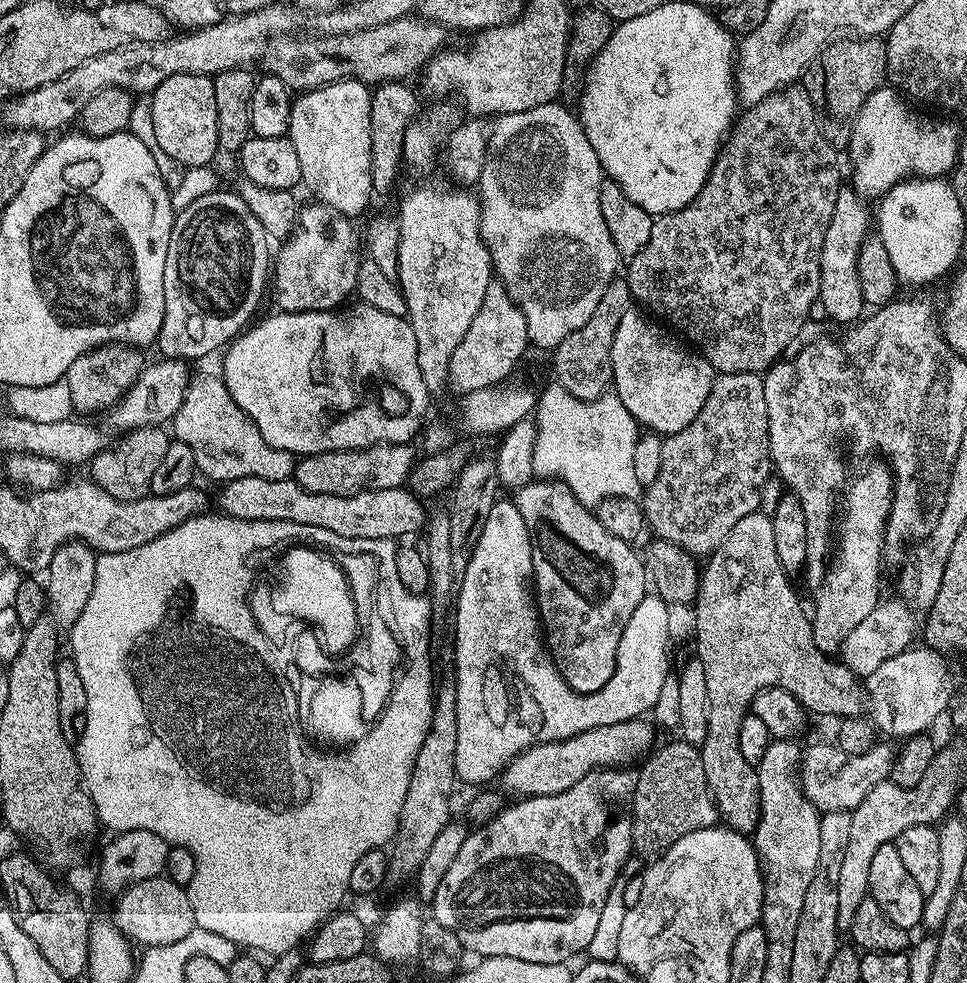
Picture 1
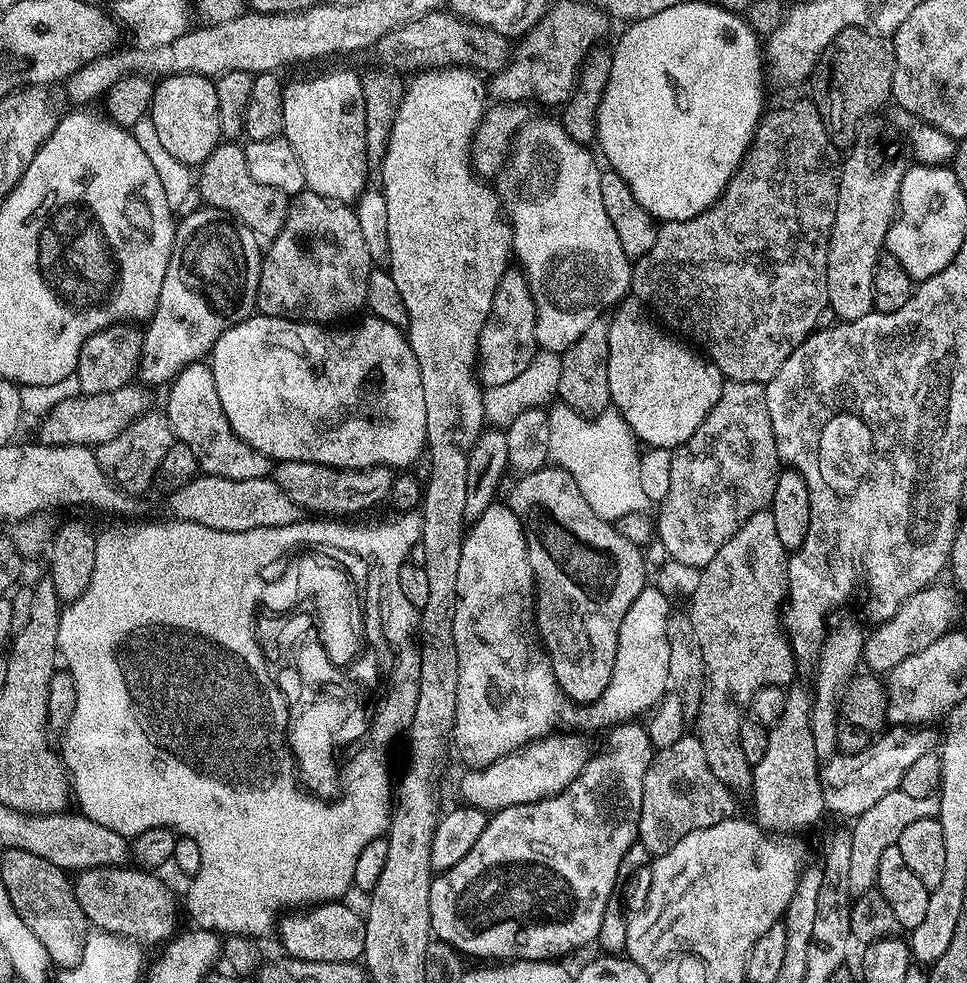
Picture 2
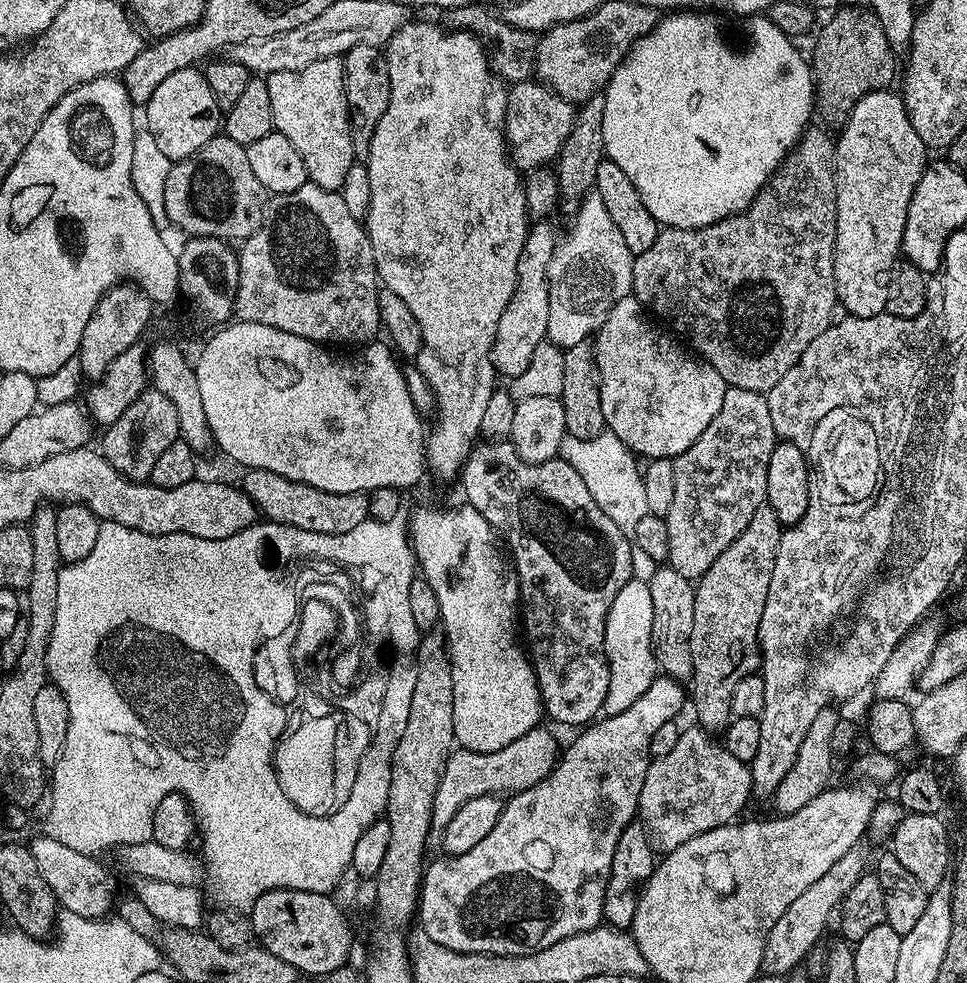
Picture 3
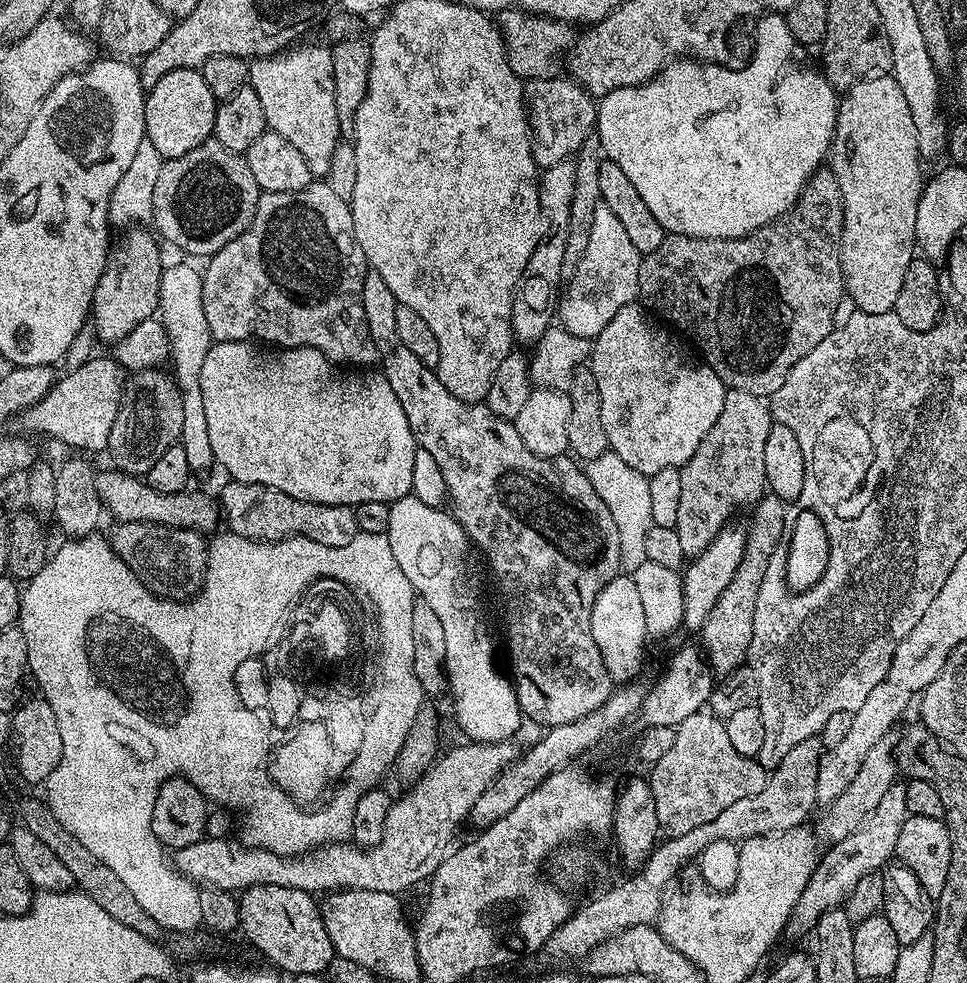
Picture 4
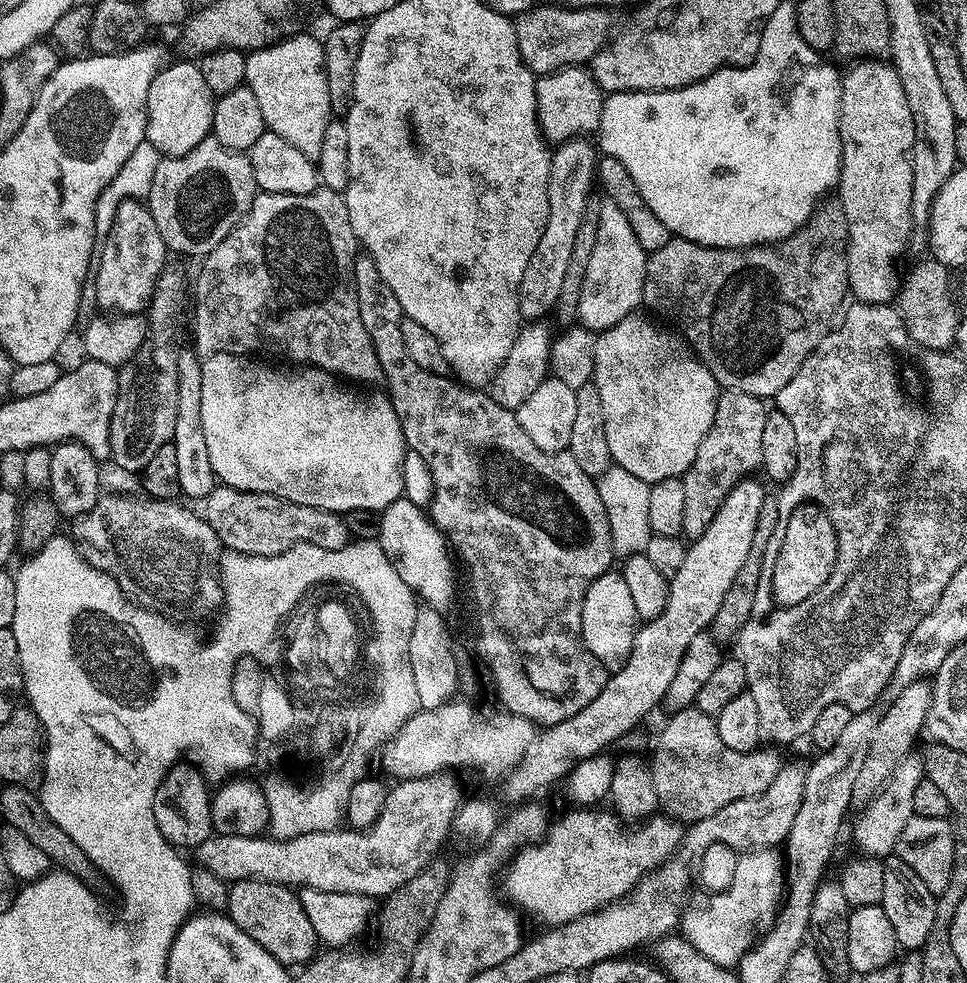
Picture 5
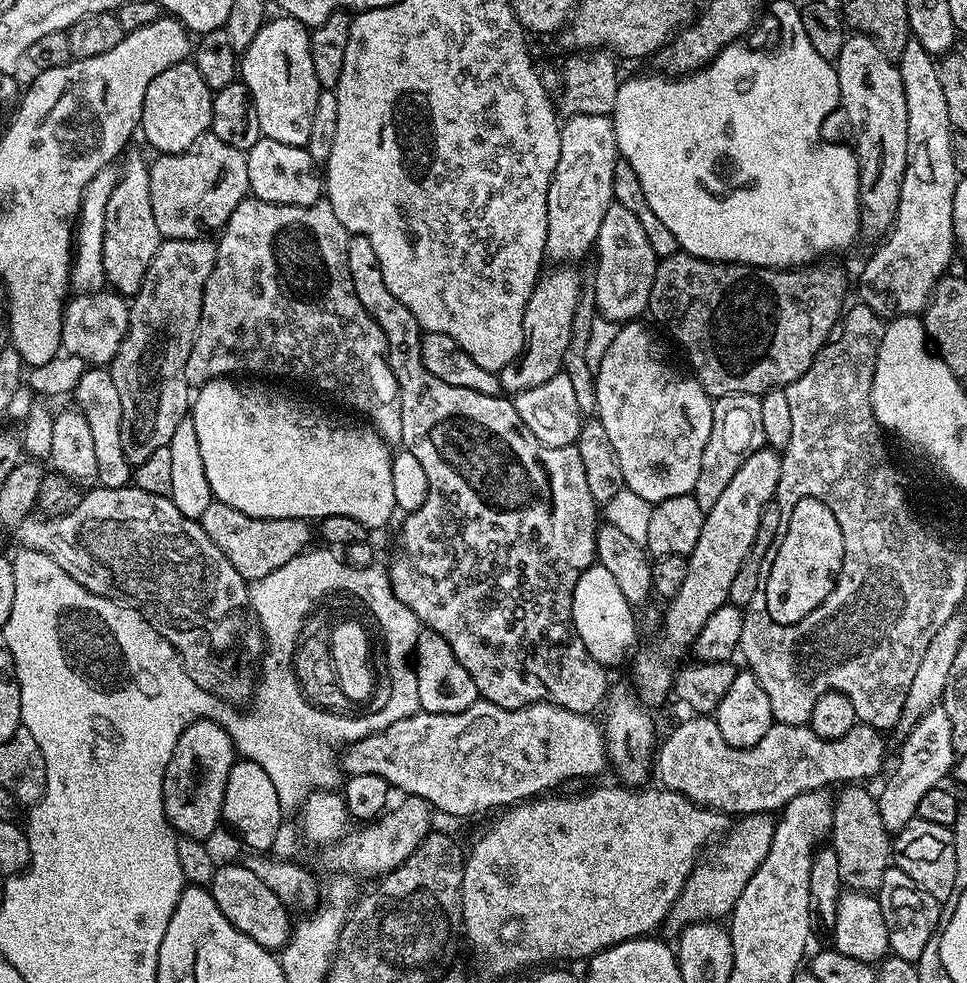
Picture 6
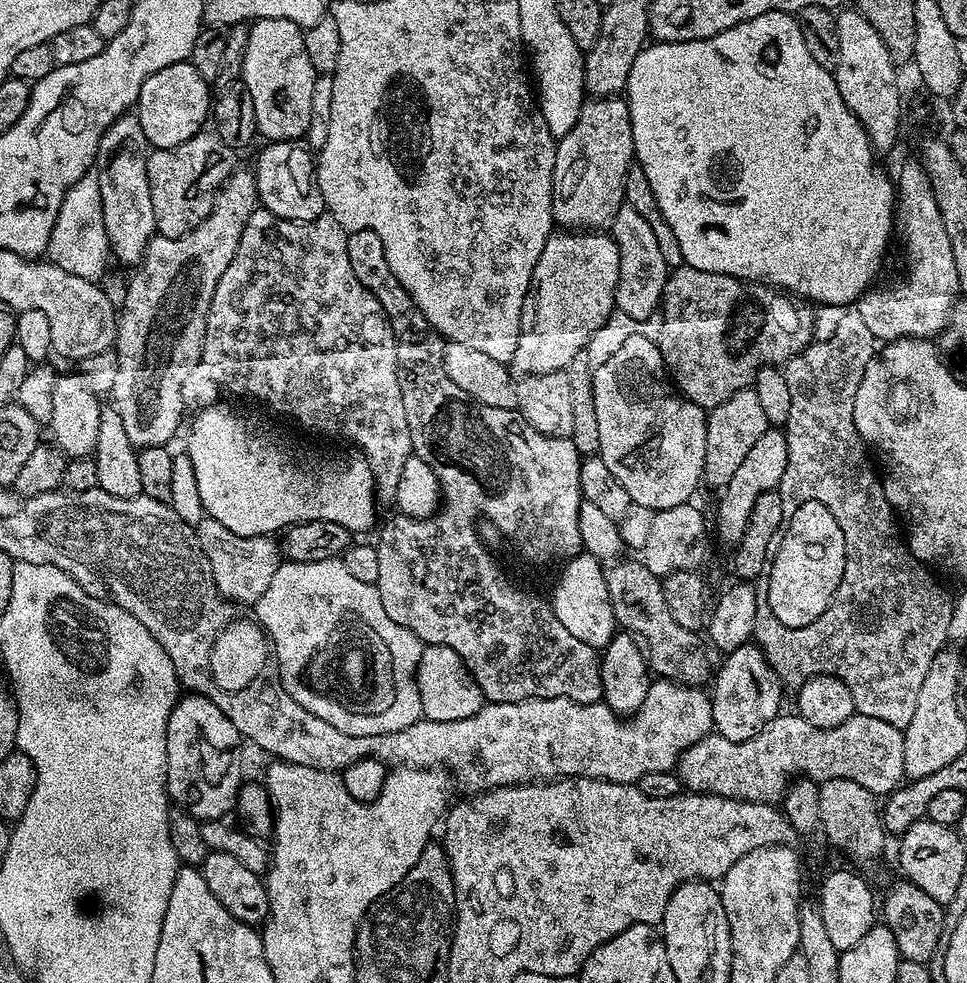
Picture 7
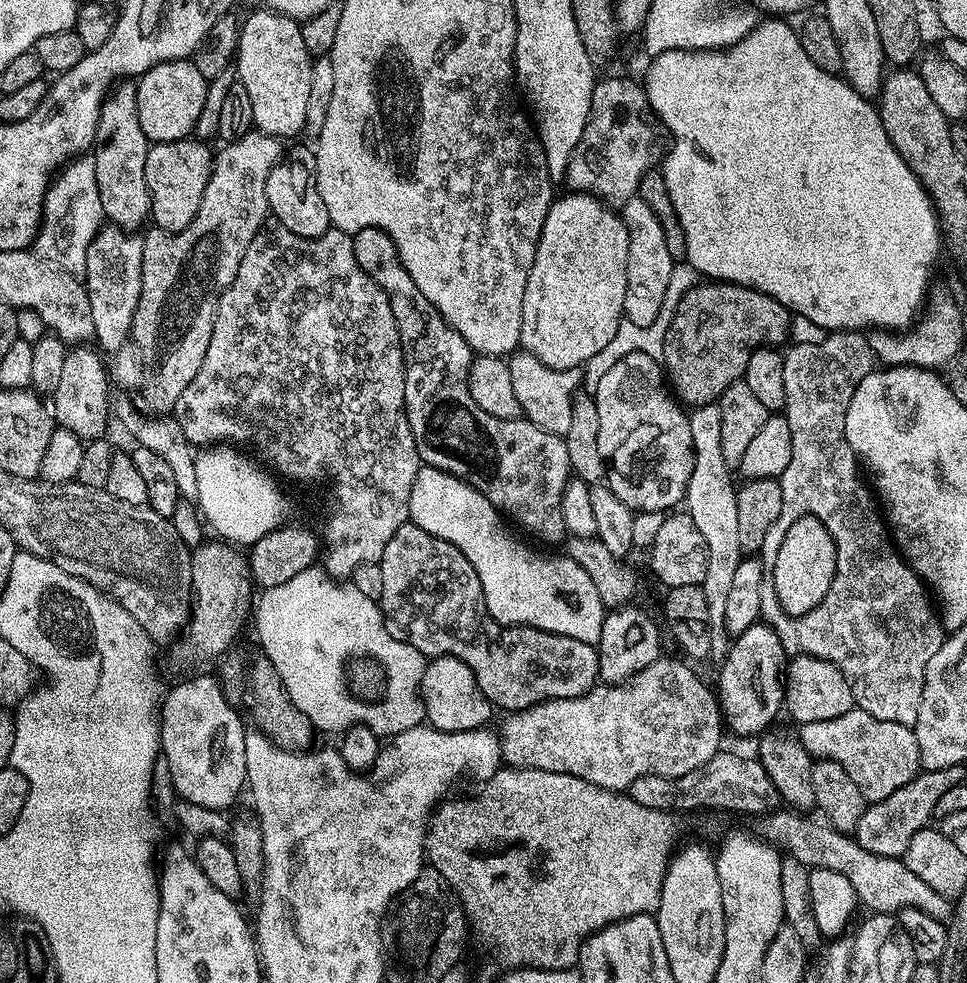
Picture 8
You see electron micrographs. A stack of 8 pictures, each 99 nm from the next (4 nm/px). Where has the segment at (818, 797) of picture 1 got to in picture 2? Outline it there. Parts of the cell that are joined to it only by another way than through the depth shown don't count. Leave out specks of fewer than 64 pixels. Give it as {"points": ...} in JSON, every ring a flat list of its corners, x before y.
{"points":[[892,726,868,743,866,750,858,750,858,754,845,756,837,754,831,757,820,769,820,789,825,809,829,813,832,811,840,816,855,818,866,814,866,810,870,810,874,802,886,798,886,794,897,791,902,782,902,774,906,774,907,768,917,758,922,758,922,754,937,751,938,732,933,728,932,726]]}

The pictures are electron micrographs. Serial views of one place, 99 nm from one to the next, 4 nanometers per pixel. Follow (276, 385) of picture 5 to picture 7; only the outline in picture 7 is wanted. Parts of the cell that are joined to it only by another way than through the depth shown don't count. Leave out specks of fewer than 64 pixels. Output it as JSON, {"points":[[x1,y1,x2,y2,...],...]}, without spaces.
{"points":[[224,402,199,409,193,416,196,417,188,432,186,455,194,466,194,478,198,478,198,498,202,498,205,513,211,519,222,522,226,530,239,536,272,536,276,532,283,533,293,524,311,520,336,522,351,534,368,532,372,527,377,527,377,497,374,495,376,477,363,454,303,456,300,452,291,452,290,449,259,436,234,409,227,408]]}

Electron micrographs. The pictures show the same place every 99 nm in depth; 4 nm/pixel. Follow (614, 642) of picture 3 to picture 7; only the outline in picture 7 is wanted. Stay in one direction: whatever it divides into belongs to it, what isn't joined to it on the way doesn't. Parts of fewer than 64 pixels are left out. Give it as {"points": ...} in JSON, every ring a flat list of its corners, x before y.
{"points":[[581,551,579,556,572,557,563,565,564,573,556,584,556,593,550,596,552,609,558,622,586,646,603,650,612,641,618,631,616,615,610,602,610,590,606,586,605,569,601,561,595,560,589,552]]}

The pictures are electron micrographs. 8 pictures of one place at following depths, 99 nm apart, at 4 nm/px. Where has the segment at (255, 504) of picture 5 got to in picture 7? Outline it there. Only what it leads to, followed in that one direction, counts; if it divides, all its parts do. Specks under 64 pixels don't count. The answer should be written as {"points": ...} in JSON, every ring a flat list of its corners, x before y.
{"points":[[211,518,201,520,195,525,195,530,202,554,206,554,210,562,220,595,240,606,259,605,262,594,266,594,266,586,270,586,270,578,274,578,282,563,281,545,277,541,275,544,272,536,239,536,226,530,222,522]]}

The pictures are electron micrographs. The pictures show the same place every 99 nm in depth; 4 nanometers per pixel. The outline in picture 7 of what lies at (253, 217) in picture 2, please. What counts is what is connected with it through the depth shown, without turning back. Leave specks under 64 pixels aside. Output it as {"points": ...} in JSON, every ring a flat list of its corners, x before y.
{"points":[[201,130,173,148,157,148,148,153,150,202,154,202,156,231,167,240,190,234,210,214,220,187,237,171,237,149,226,146,215,130]]}

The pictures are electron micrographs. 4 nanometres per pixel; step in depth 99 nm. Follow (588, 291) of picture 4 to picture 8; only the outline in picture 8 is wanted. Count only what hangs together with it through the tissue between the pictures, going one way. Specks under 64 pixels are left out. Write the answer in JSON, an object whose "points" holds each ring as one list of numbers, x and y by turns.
{"points":[[639,194,630,197,622,205,624,225,630,234,630,258,626,262,626,302,624,319,634,322,634,326,650,326,665,311,664,303,672,288,670,270,674,262,670,258,670,249,666,247,666,238,662,235,662,226,650,206,642,202]]}

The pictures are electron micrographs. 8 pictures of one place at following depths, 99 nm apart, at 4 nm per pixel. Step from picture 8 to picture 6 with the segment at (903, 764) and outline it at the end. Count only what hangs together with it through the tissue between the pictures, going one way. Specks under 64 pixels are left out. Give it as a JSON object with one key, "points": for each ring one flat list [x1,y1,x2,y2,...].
{"points":[[692,714,689,720,684,720,668,737,661,739,658,744,658,751,654,756,654,772,658,777,659,783,663,787,670,789,671,792,682,794,686,798,690,798,690,802,701,804,704,808,713,808,716,812,731,814,733,817,749,816,751,812,766,812,776,814,783,810,791,800,798,798,798,794,803,792,814,792,817,790,827,789,828,784,843,785,845,782,868,782,871,776,876,776,884,768,884,740,879,731,869,726,869,724,857,723,850,730,850,734,842,734,842,738,834,738,833,740,823,740,818,738,818,734,814,734,814,730,803,724,777,724,773,723,770,730,766,730,766,738,762,738,762,742,758,742,749,748,735,748,726,742,726,738,722,738,722,730,718,730,715,719,708,714]]}

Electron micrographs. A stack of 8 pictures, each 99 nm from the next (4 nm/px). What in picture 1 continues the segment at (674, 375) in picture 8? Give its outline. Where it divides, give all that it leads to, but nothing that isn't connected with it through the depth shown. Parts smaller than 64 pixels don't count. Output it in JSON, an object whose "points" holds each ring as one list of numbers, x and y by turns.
{"points":[[804,86,782,88,779,92,762,98,762,102,758,102,753,108,744,108,733,123,720,154,716,157,706,186,702,186,698,198,694,198,694,202,690,202,682,210,655,217,650,230,650,242,642,246,642,250,633,260,627,261,626,279,633,301,647,309,653,317,663,321,669,329,677,328,685,336,685,341,693,340,697,344,693,345,702,350,702,355,711,362,717,373,767,372,787,353,784,351,795,342,796,335,804,328,804,323,809,323,812,307,819,301,822,238,826,238,826,226,830,226,830,218,834,218,834,202,838,202,838,194,842,187,841,153,834,146,830,146,830,142,826,142,820,129,821,123,817,110,808,97,808,89]]}

